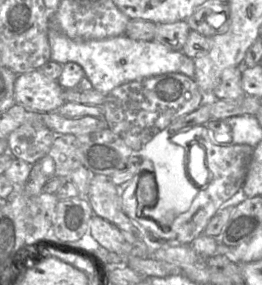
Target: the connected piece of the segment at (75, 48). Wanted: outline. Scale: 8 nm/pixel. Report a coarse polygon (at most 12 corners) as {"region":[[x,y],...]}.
{"region":[[54,23],[51,61],[79,64],[105,96],[162,74],[195,77],[194,59],[125,34],[76,40]]}

